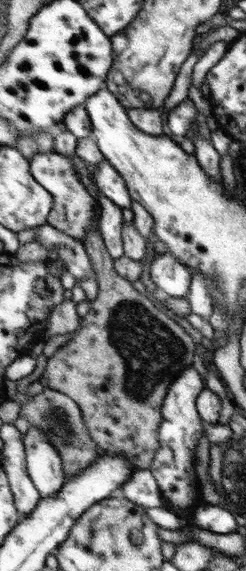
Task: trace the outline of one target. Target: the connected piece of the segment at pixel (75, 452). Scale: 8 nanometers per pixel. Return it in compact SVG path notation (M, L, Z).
M44 388L44 391L20 404L19 416L24 417L31 427L40 429L46 435L48 443L56 449L62 459L65 479L76 477L78 473L90 468L100 458L100 453L98 453L100 449L91 436L91 431L84 424L80 408L64 393Z

